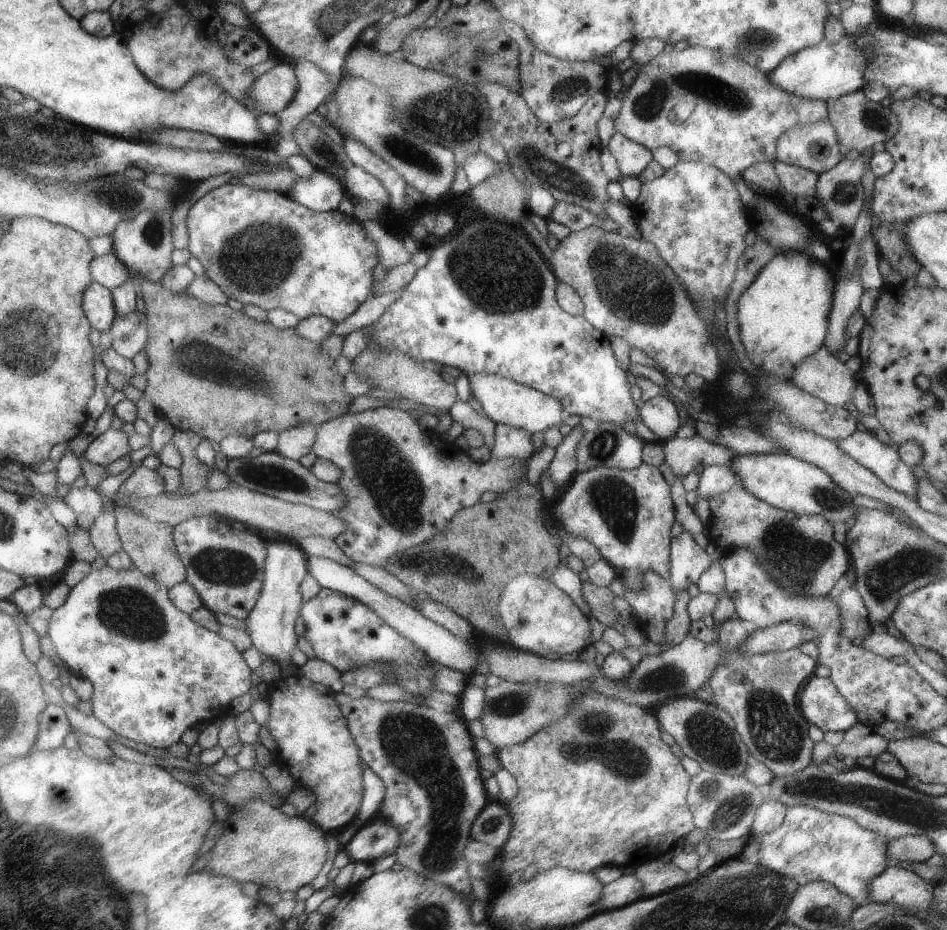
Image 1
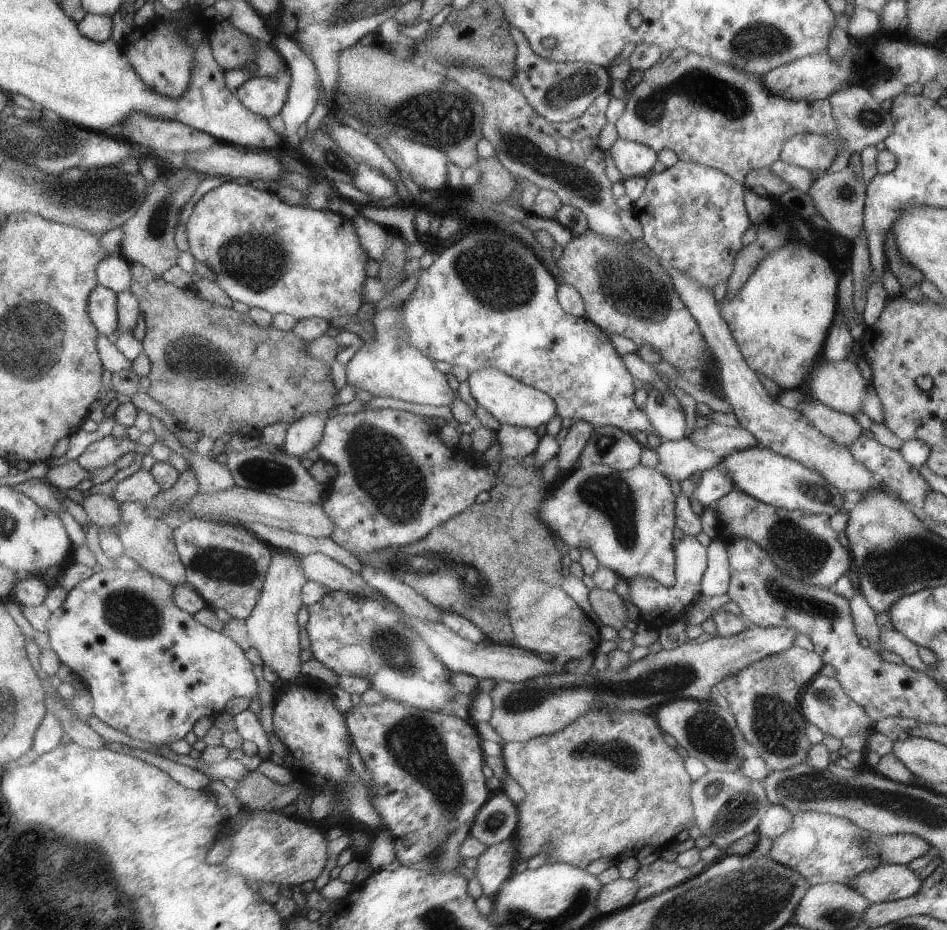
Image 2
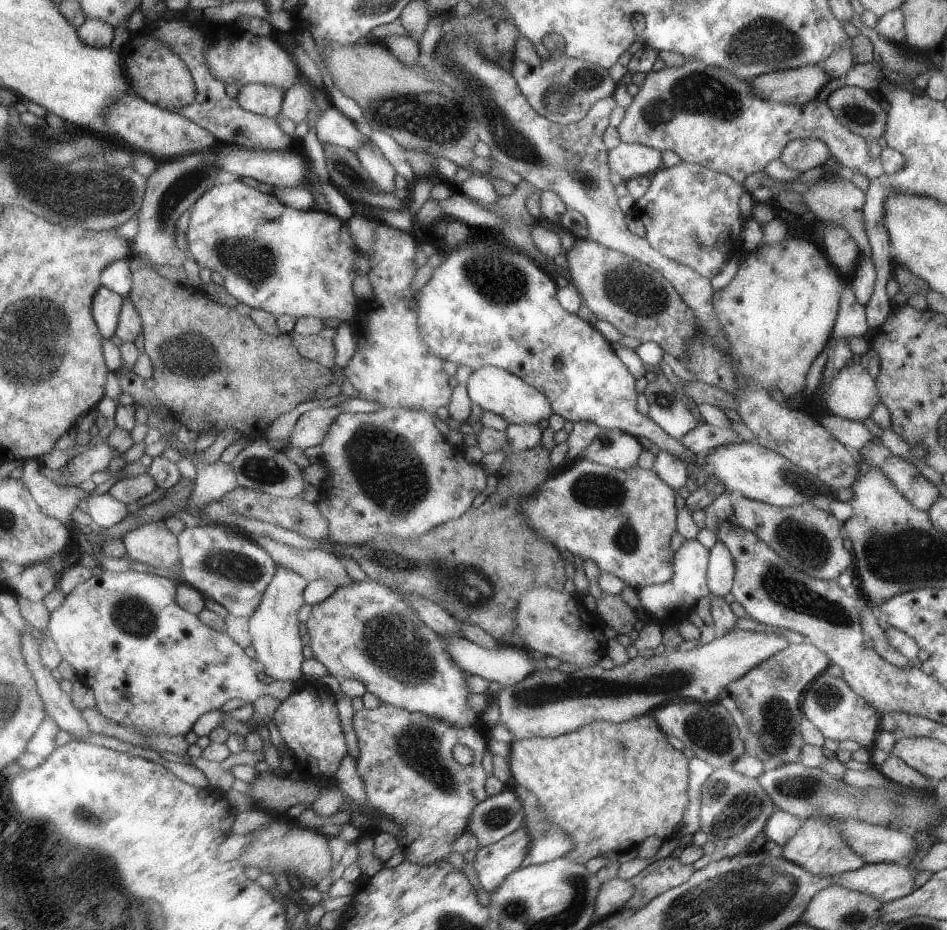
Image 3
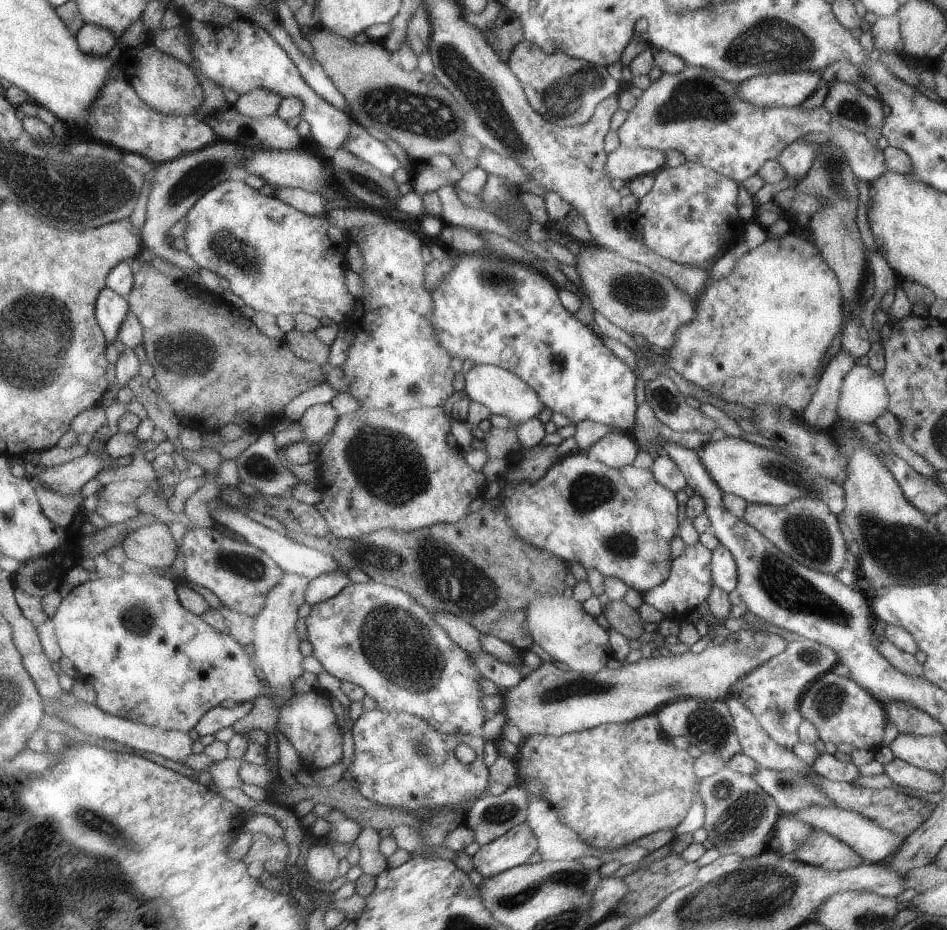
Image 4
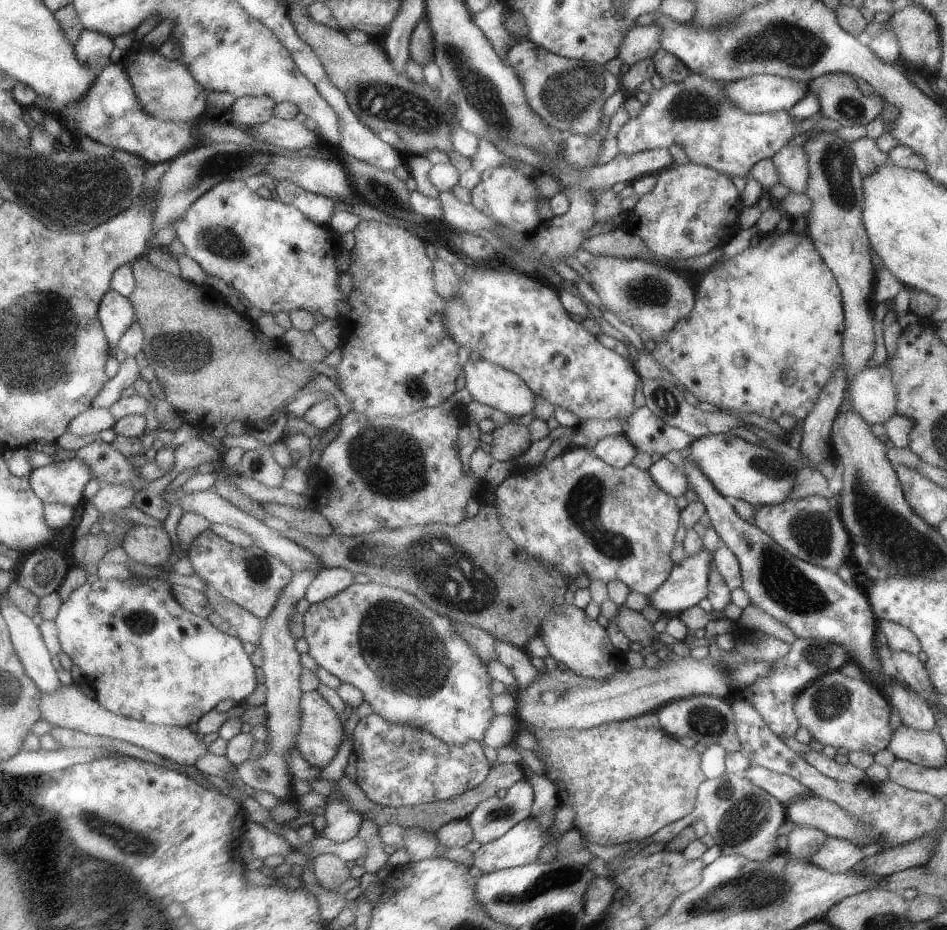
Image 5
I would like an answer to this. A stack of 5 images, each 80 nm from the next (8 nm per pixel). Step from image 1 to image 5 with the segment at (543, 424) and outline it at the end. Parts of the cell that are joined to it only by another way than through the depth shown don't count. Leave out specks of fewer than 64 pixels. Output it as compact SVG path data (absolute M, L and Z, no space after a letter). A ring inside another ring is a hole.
M482 358L476 362L471 359L466 361L462 367L462 372L464 373L465 387L470 392L472 399L512 415L519 421L527 421L532 417L535 394L524 380L514 372L492 363L491 360Z

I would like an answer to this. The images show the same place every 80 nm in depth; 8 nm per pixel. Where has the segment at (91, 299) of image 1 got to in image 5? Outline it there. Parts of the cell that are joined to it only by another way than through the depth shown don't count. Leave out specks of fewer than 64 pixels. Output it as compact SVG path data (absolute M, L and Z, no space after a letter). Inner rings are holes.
M113 289L102 300L100 318L108 334L108 339L111 341L111 347L117 348L120 347L126 332L136 322L138 312L136 312L136 306L130 297Z

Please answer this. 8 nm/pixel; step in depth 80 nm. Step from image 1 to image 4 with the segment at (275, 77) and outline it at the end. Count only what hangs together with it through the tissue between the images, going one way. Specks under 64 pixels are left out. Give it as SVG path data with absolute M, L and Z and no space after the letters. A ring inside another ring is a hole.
M258 88L258 90L252 90L252 92L242 95L237 106L240 108L240 112L248 114L248 116L269 118L280 115L284 100L284 96L280 96L278 92Z

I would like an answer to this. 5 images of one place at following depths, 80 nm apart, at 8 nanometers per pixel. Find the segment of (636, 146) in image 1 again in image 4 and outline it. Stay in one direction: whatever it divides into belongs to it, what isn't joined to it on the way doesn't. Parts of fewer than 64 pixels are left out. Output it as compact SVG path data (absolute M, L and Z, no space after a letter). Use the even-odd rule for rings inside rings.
M621 145L608 154L606 174L608 178L619 178L629 183L634 178L655 174L666 168L665 152L648 148L628 148Z

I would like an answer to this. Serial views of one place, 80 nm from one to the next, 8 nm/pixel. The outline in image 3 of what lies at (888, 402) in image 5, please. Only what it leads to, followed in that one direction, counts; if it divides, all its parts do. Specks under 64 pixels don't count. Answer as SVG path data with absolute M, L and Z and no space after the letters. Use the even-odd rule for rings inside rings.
M848 364L830 378L824 407L835 416L863 422L880 402L876 380L858 364Z

